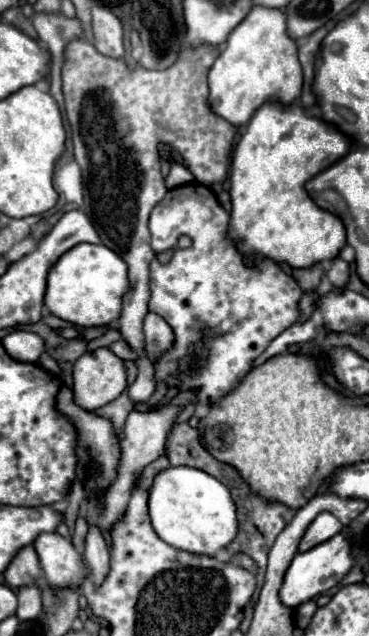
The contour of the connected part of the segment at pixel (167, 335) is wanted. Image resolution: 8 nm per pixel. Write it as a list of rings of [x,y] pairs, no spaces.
[[[147,313],[143,321],[145,331],[145,351],[151,361],[165,353],[173,343],[173,329],[157,313]]]

